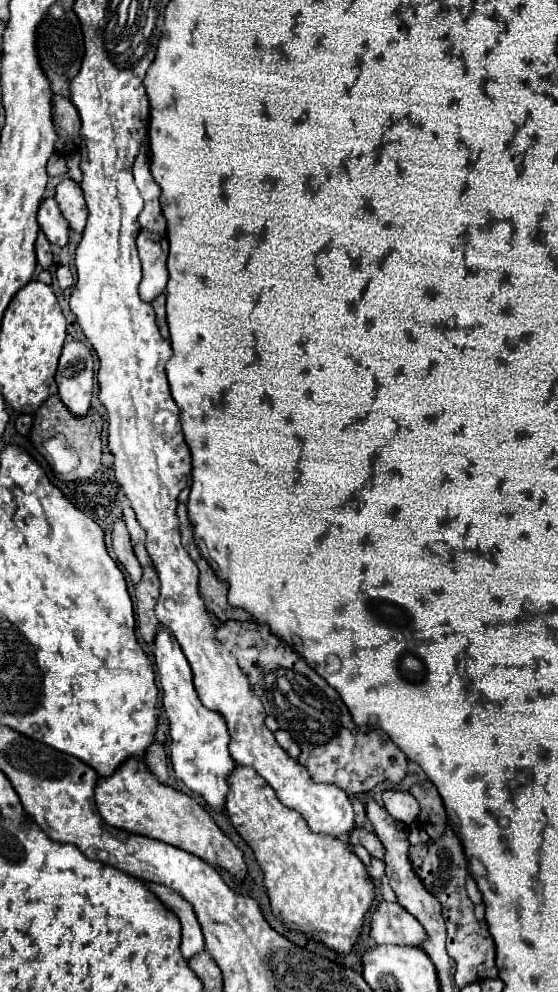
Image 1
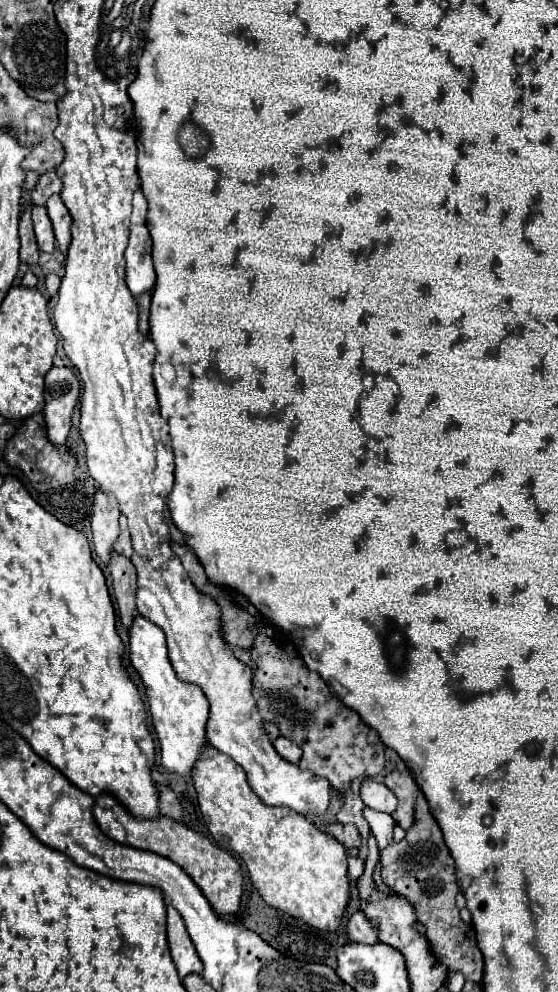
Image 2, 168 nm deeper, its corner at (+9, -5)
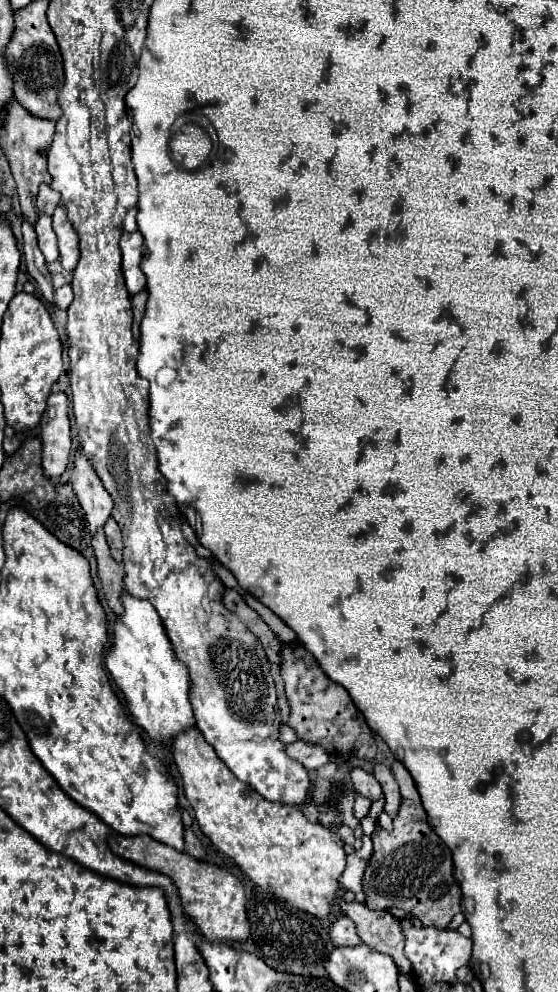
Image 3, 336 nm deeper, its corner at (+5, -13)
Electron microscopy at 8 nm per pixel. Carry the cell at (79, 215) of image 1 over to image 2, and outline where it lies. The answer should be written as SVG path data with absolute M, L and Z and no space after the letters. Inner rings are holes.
M53 194L49 200L47 200L47 212L49 212L49 218L53 222L53 230L55 230L55 238L57 238L57 246L59 250L65 254L67 248L69 248L69 242L71 242L71 216L69 216L69 210L65 208L63 200L59 198L59 194Z

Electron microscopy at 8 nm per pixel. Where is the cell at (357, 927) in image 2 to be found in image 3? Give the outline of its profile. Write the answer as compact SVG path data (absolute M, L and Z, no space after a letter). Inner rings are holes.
M339 918L331 926L331 938L337 946L361 946L361 938L351 918Z

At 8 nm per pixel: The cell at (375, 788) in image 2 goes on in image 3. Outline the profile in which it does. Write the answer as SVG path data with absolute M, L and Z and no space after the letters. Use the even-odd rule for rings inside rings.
M353 768L351 770L351 780L353 780L353 786L355 786L355 792L369 798L369 800L383 800L385 794L379 786L379 782L375 780L373 774L365 772L363 768Z

